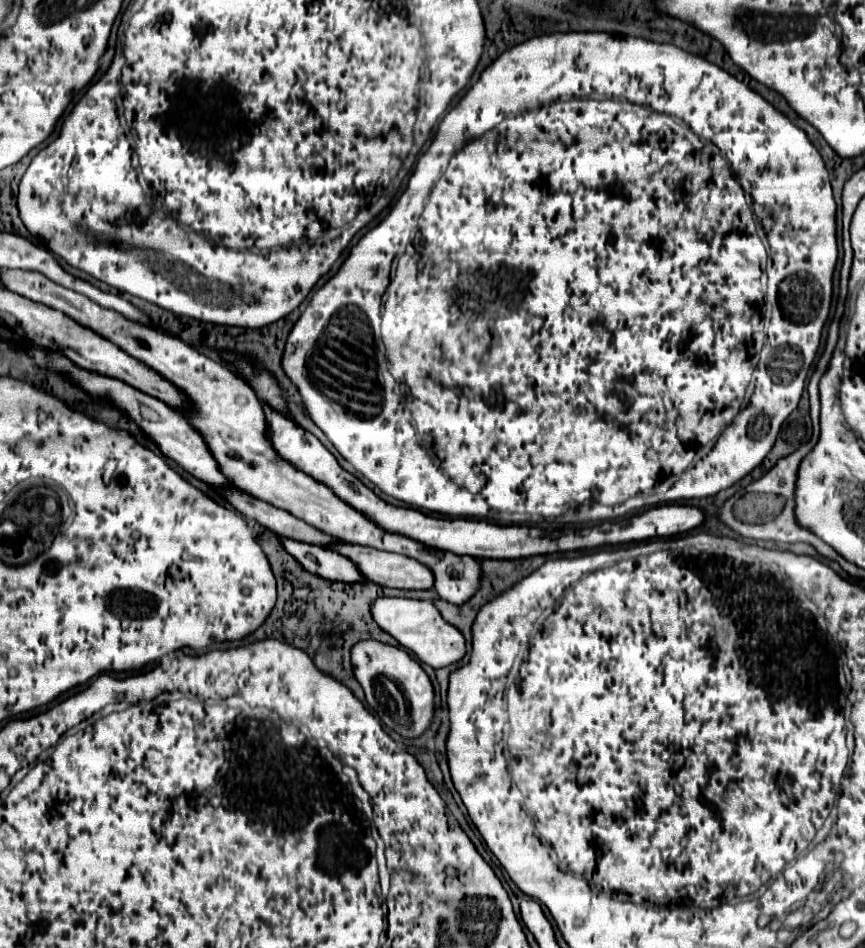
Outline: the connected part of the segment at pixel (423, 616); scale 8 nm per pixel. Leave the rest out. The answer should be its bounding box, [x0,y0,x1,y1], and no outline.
[371,596,465,668]

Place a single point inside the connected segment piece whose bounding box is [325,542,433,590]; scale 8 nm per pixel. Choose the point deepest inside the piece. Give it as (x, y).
(385, 568)

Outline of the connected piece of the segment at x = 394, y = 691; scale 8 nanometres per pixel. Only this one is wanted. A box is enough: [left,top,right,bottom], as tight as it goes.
[351,640,433,738]

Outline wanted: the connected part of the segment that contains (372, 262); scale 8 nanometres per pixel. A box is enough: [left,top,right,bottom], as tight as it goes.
[281,32,839,524]

